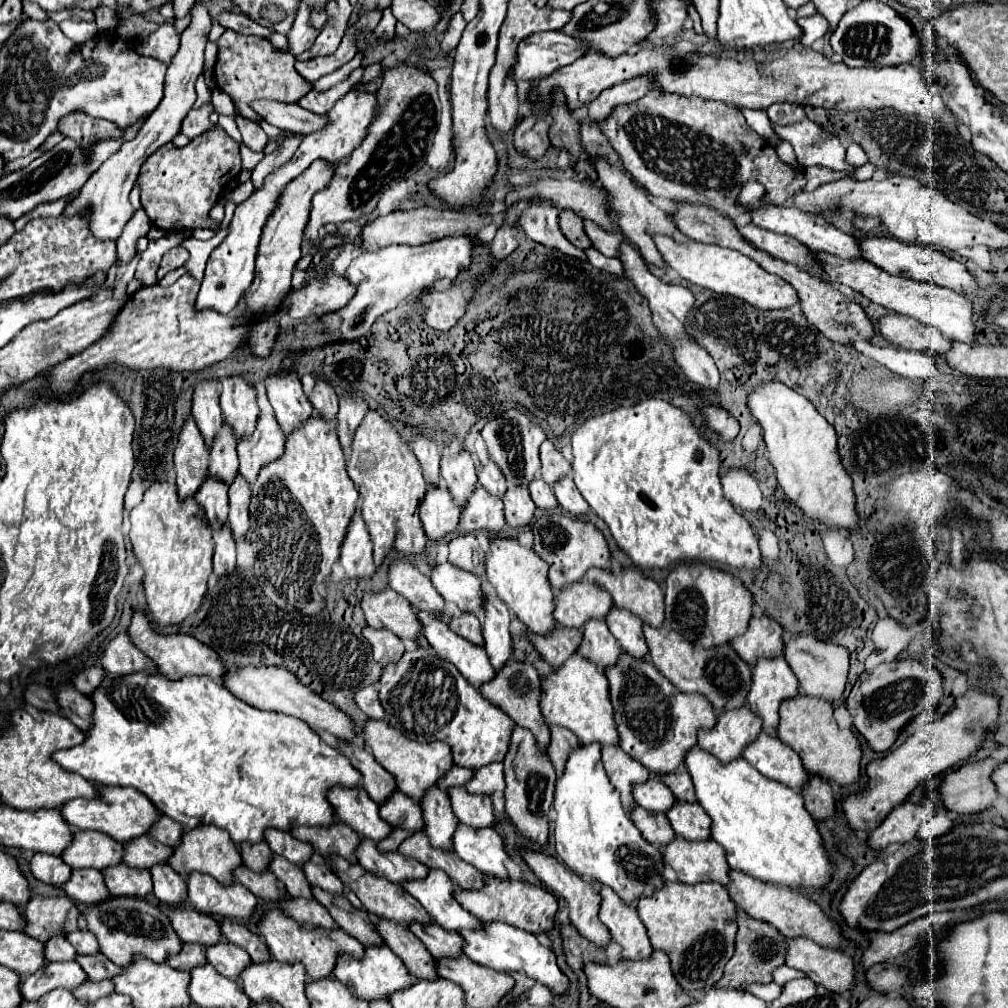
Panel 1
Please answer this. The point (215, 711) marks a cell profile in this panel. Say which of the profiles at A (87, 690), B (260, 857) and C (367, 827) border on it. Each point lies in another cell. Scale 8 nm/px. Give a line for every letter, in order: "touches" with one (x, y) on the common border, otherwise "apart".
A: touches (99, 687)
B: touches (251, 843)
C: touches (333, 805)

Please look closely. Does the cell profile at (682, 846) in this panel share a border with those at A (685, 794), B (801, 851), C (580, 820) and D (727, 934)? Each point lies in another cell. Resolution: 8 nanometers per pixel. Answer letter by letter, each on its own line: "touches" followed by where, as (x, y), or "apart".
A: apart
B: touches (724, 851)
C: touches (663, 856)
D: touches (702, 882)

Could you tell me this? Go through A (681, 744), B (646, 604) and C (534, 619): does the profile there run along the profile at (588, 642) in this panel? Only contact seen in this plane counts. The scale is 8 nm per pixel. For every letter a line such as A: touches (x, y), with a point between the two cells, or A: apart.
A: touches (615, 663)
B: apart
C: apart

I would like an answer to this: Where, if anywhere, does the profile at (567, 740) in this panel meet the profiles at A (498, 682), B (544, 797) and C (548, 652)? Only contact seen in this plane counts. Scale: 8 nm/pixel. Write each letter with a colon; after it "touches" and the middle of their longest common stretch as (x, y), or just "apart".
A: touches (550, 740)
B: touches (552, 765)
C: apart

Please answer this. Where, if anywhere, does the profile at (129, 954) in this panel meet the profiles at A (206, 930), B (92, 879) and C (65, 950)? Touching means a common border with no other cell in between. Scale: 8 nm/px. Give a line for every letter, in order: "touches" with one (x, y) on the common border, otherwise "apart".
A: touches (173, 927)
B: touches (101, 901)
C: apart

